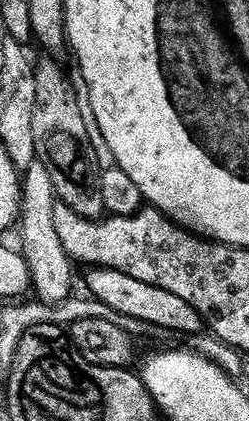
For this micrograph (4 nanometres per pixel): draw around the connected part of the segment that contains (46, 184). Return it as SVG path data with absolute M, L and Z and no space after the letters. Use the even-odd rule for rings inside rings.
M34 163L24 170L23 196L19 218L19 230L21 229L21 245L19 244L19 249L20 252L24 253L25 262L29 265L29 275L32 278L32 292L34 294L37 292L36 300L38 302L47 305L58 305L68 301L75 293L75 289L73 289L73 269L75 270L75 263L67 255L67 251L63 251L63 242L60 241L59 234L57 234L55 228L55 207L58 204L55 183L51 183L51 175L47 175L47 167Z

